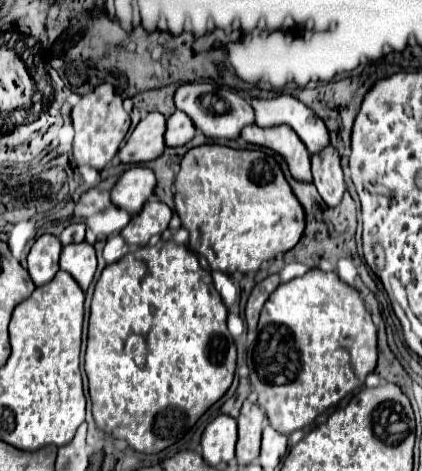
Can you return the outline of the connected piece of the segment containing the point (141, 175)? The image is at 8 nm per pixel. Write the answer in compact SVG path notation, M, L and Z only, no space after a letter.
M132 166L118 178L116 186L112 188L112 202L134 216L142 210L144 202L154 194L154 188L154 172L144 166Z

